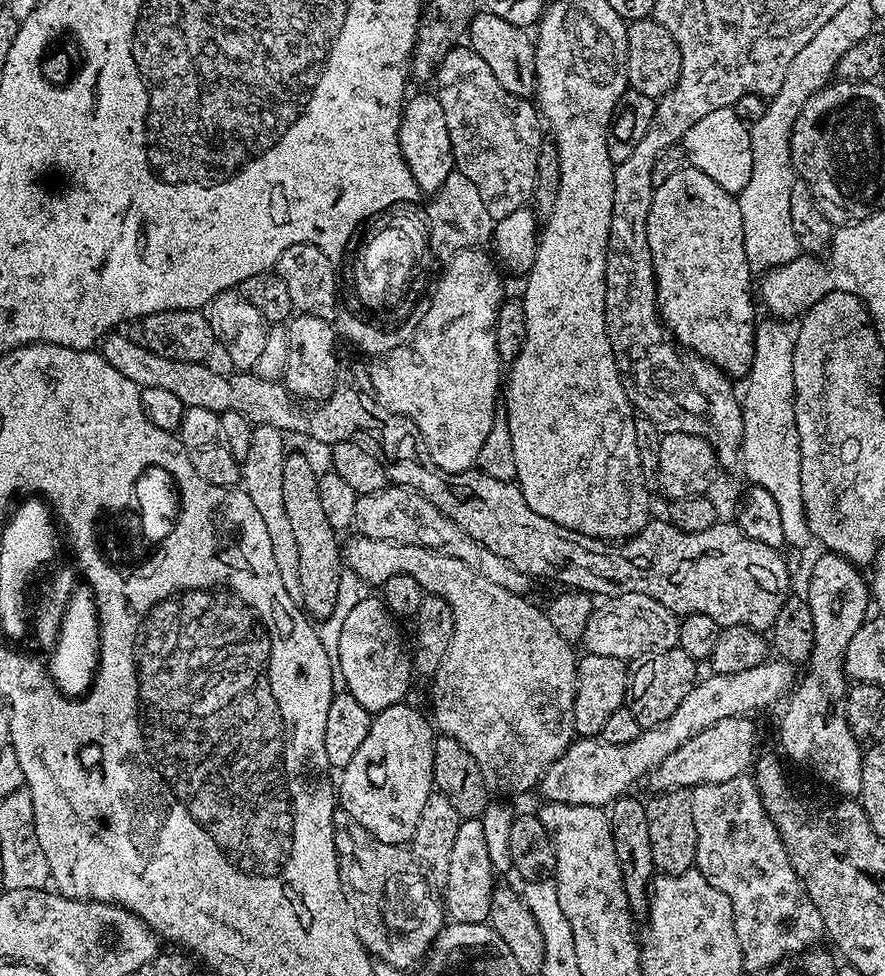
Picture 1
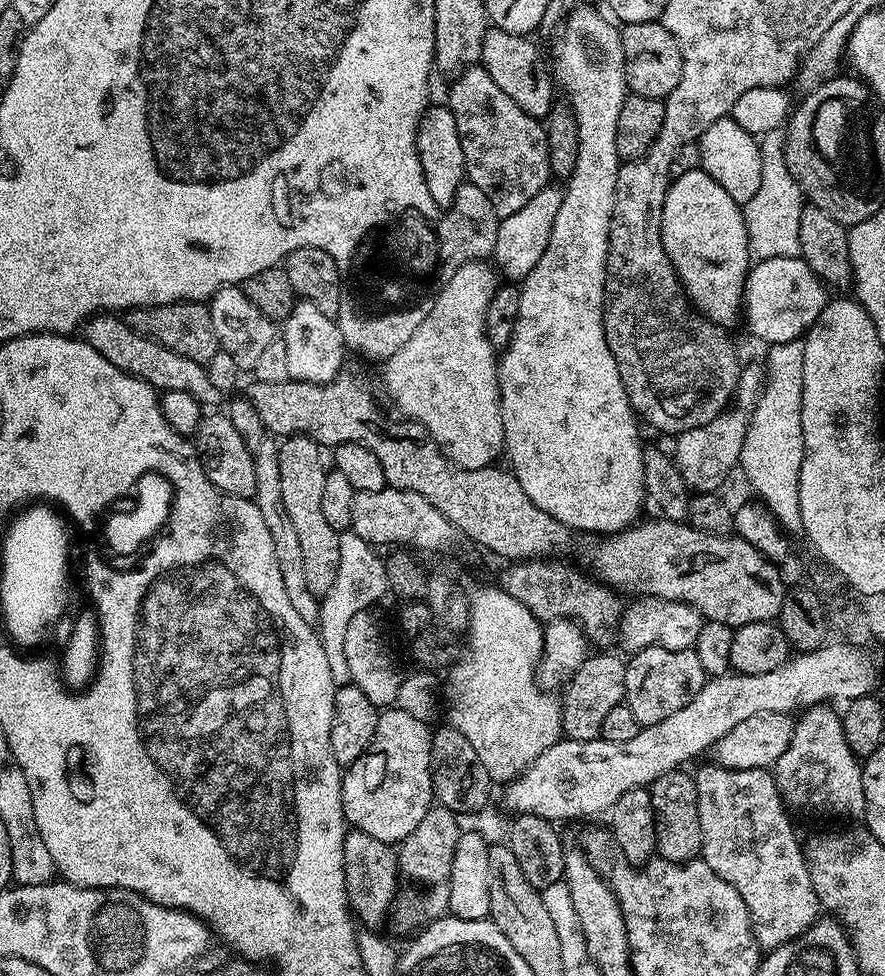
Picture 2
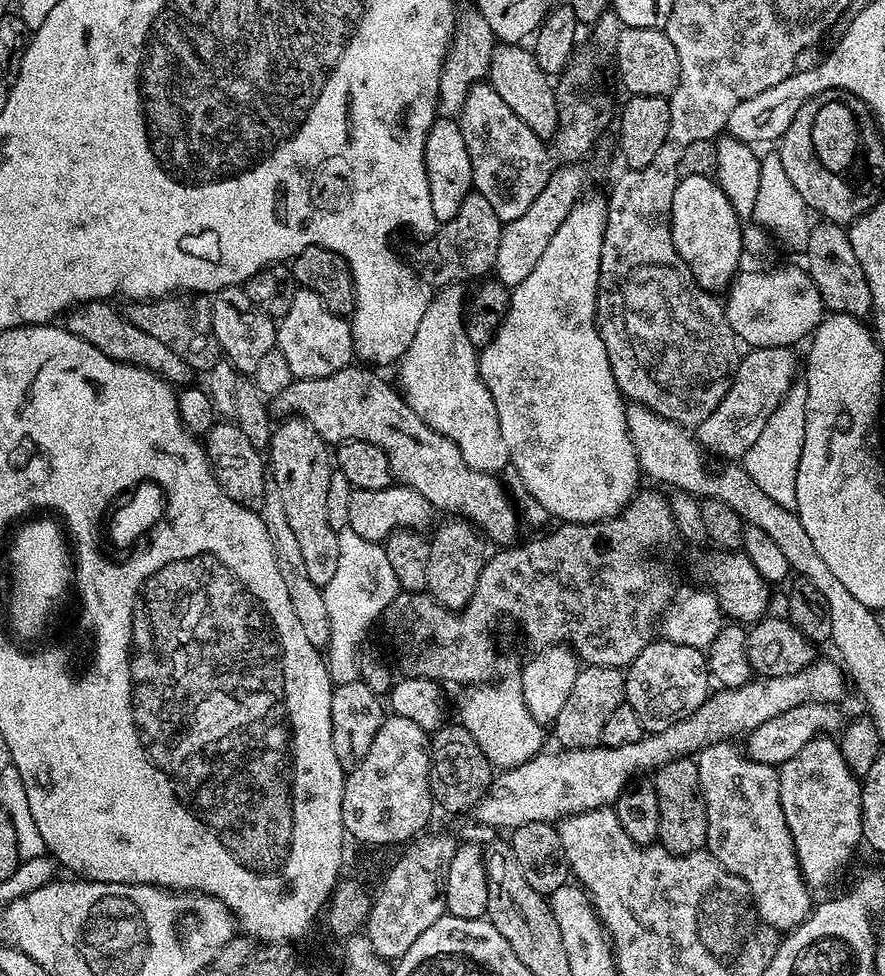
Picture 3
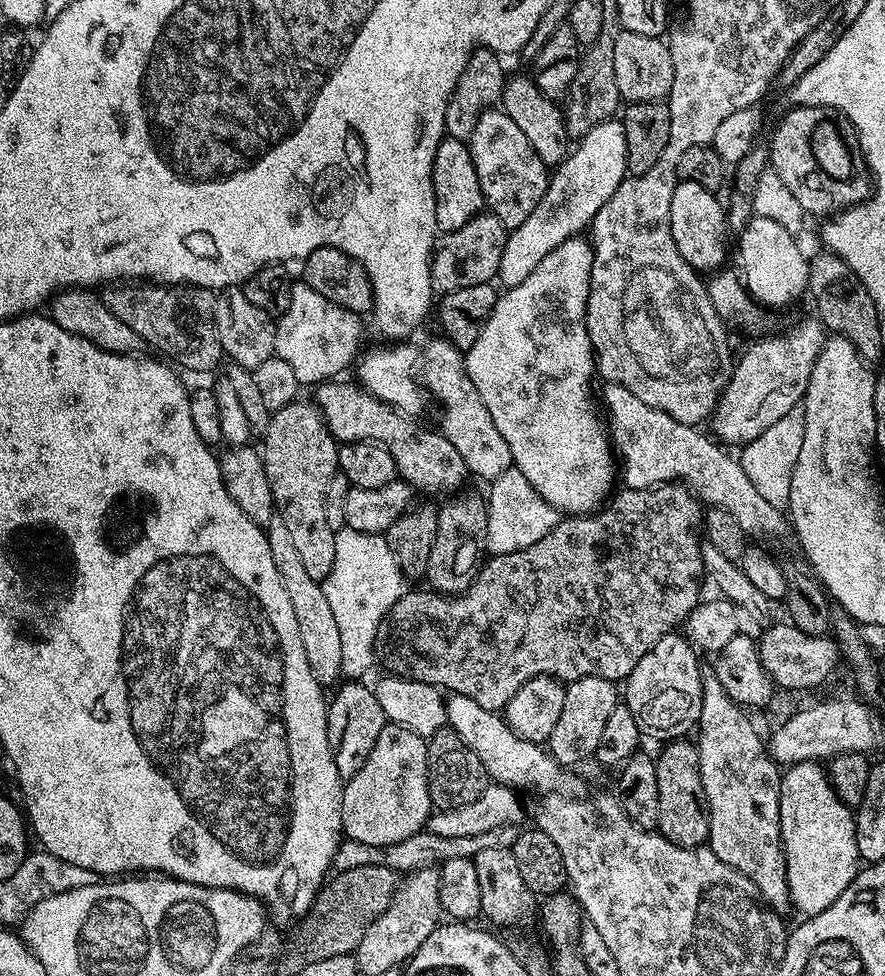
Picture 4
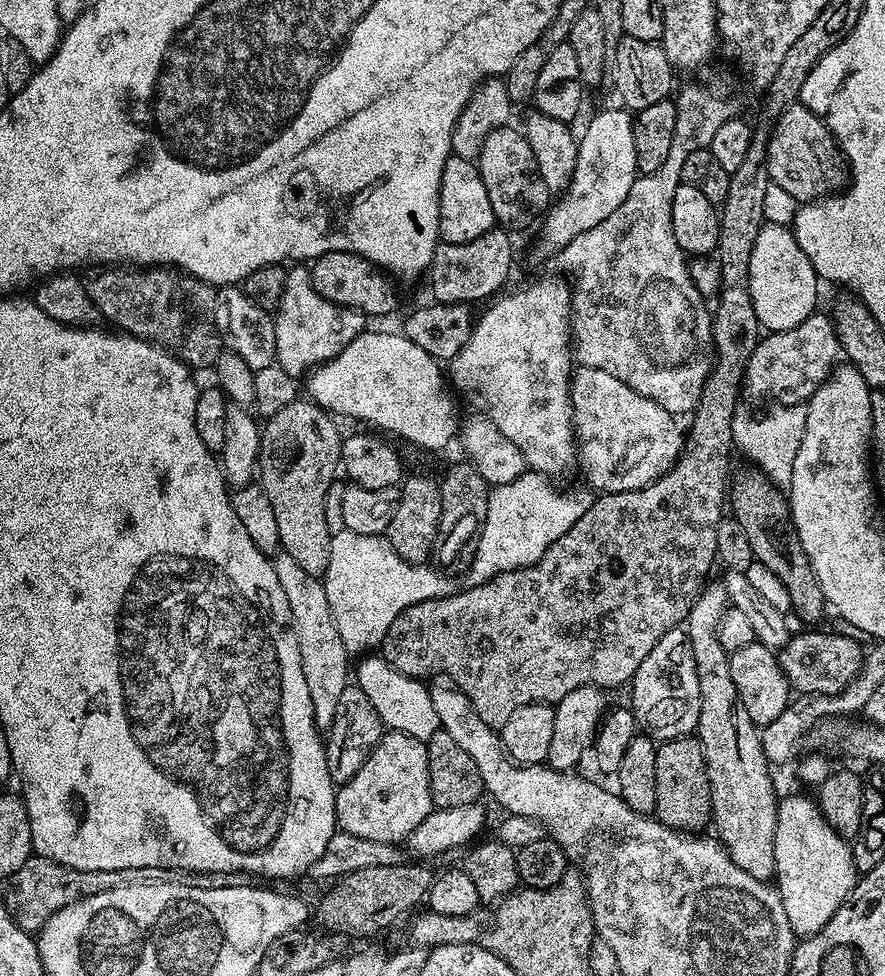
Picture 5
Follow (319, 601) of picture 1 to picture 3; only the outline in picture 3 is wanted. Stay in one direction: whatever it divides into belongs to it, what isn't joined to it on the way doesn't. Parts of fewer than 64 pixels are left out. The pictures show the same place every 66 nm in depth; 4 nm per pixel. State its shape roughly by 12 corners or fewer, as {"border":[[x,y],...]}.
{"border":[[299,418],[275,425],[271,483],[310,582],[338,567],[326,518],[330,445]]}

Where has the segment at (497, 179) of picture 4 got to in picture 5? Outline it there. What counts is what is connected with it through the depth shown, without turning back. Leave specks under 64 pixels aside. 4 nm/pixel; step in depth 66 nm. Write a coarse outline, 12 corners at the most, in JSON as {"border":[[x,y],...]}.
{"border":[[495,128],[476,164],[497,225],[515,232],[552,194],[528,140]]}

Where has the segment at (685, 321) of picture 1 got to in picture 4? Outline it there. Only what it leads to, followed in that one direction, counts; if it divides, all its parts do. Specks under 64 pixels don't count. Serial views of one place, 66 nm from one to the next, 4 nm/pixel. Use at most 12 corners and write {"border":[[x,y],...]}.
{"border":[[681,180],[670,202],[674,246],[701,274],[728,256],[715,191]]}

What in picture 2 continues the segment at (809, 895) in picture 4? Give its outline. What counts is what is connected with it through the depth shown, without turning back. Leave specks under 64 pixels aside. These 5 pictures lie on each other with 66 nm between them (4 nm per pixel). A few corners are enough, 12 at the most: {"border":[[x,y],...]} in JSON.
{"border":[[799,713],[774,766],[789,809],[860,818],[841,713]]}

